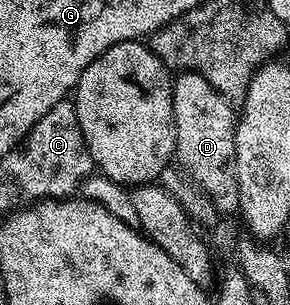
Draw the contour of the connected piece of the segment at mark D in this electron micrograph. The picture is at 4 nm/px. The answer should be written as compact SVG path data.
M180 71L174 77L173 118L175 156L184 172L209 194L221 214L239 212L239 183L235 165L235 126L237 112L228 100L200 72Z

